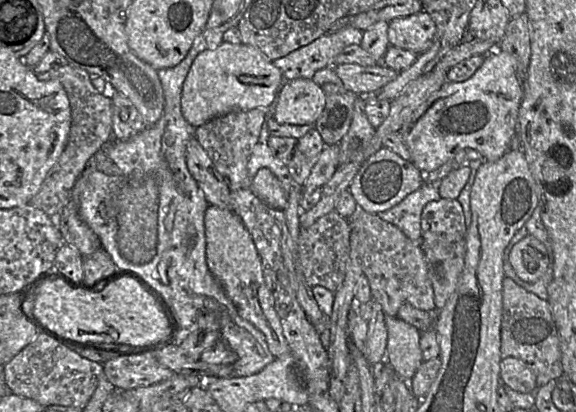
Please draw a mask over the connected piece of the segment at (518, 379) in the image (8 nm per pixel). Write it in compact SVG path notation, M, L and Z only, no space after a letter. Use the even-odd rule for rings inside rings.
M506 357L501 360L500 377L502 384L514 391L532 393L537 388L534 372L516 357Z

